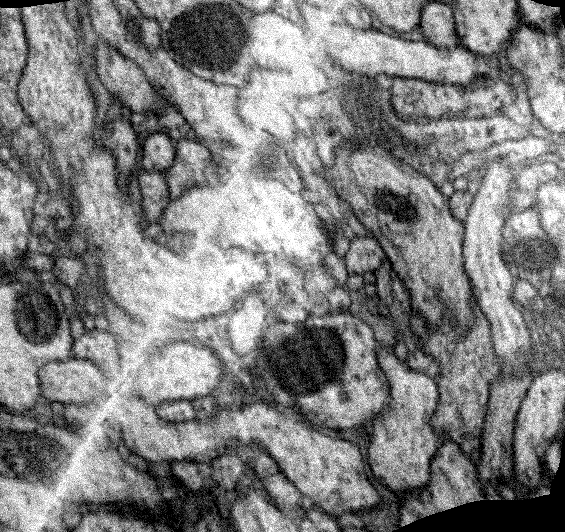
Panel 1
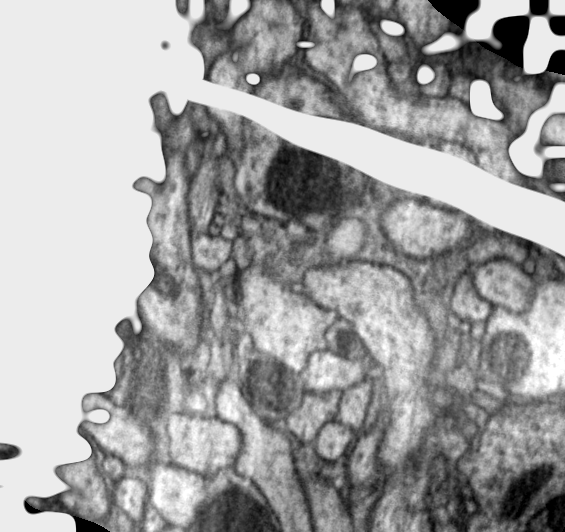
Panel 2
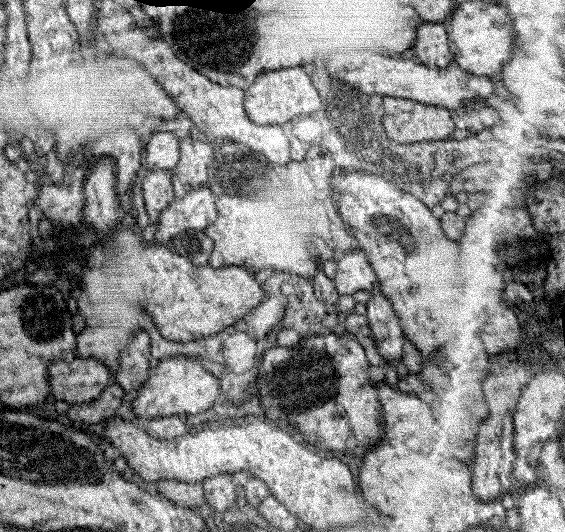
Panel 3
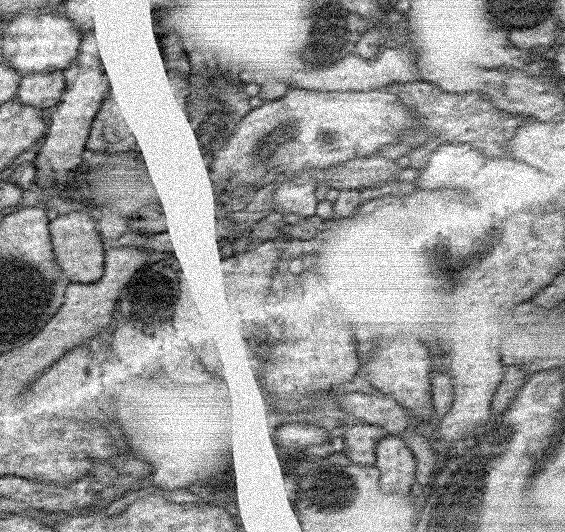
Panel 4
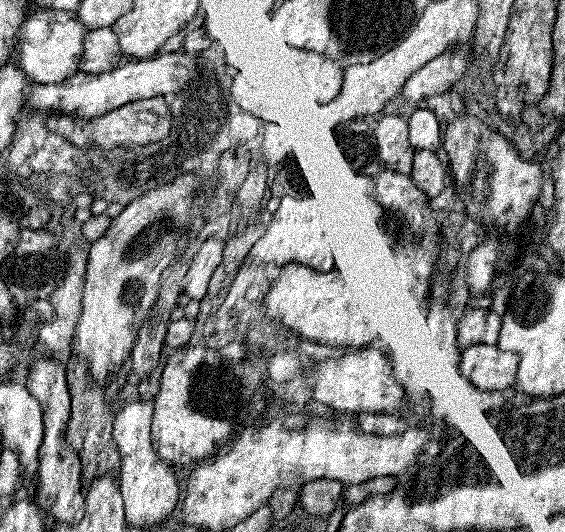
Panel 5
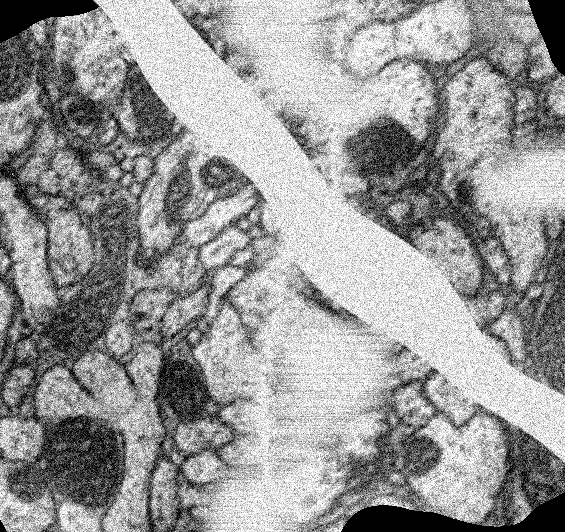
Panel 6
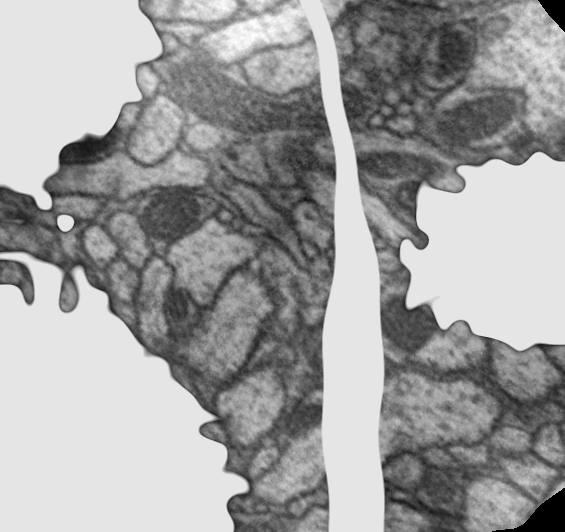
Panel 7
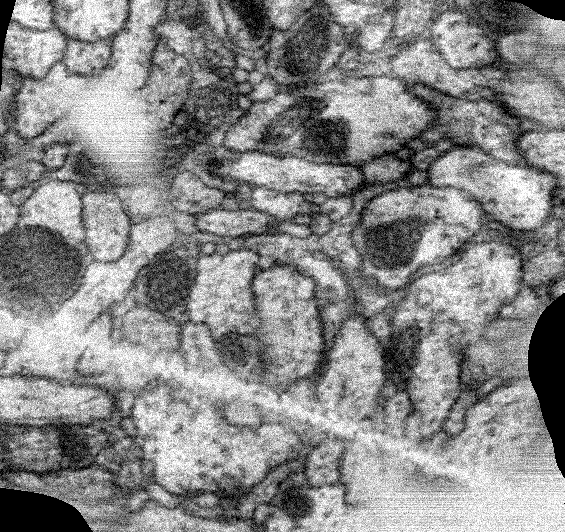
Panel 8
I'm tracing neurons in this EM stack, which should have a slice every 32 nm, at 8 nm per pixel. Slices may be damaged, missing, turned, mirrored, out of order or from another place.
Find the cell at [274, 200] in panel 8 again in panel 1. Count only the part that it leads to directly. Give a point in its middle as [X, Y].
[365, 256]

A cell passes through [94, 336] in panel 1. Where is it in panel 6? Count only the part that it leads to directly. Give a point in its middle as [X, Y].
[414, 410]

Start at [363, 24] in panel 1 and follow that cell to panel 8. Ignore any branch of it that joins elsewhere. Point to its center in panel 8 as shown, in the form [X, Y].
[53, 157]

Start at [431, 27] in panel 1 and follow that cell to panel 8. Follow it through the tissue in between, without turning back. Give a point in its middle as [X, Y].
[92, 59]

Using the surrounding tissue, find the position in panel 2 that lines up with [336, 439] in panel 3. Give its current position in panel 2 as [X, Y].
[304, 85]

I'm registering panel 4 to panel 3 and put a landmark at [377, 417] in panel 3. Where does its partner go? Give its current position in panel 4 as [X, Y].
[442, 198]

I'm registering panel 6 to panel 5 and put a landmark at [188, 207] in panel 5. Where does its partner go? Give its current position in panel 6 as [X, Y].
[164, 249]

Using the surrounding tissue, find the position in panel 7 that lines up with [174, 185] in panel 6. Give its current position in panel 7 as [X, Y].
[389, 157]

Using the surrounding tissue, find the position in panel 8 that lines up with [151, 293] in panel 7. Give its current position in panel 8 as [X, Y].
[201, 359]

